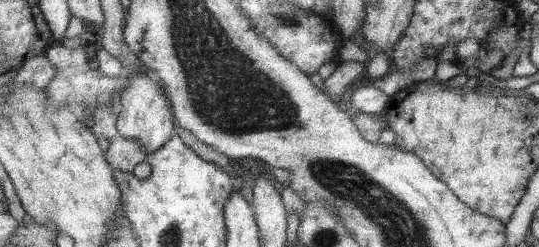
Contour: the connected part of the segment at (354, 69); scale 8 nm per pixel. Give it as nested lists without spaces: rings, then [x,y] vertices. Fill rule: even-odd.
[[[354,60],[340,61],[335,70],[323,80],[325,91],[329,95],[337,97],[339,104],[342,106],[341,99],[343,98],[343,94],[345,91],[348,91],[354,82],[359,82],[363,79],[364,68],[365,64],[362,62]]]

